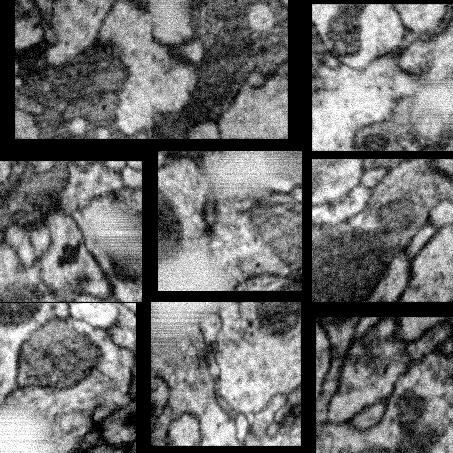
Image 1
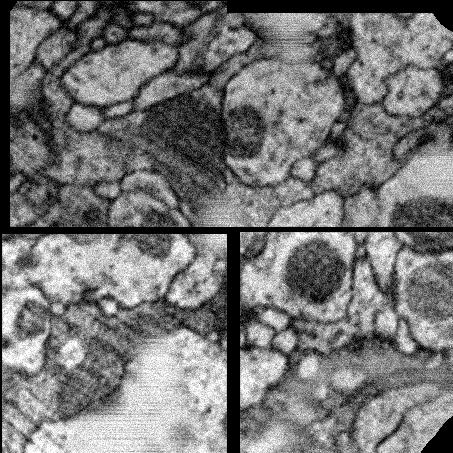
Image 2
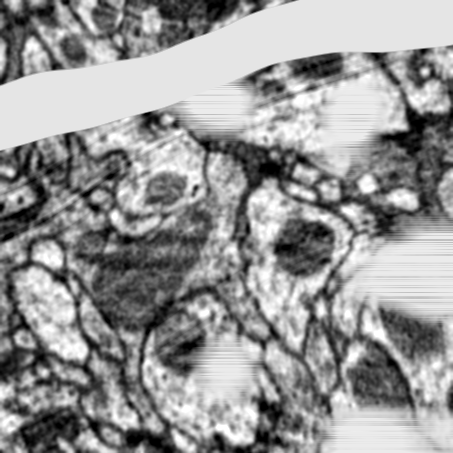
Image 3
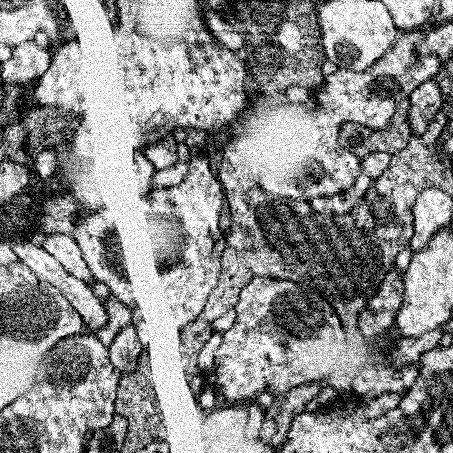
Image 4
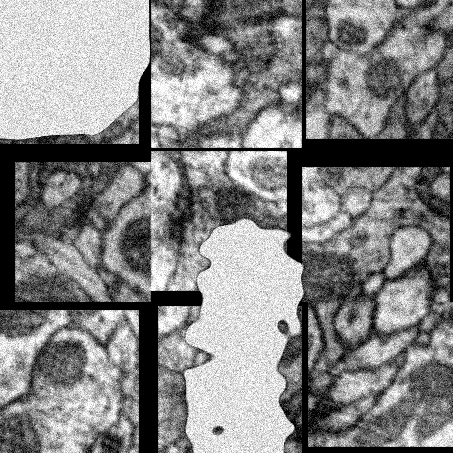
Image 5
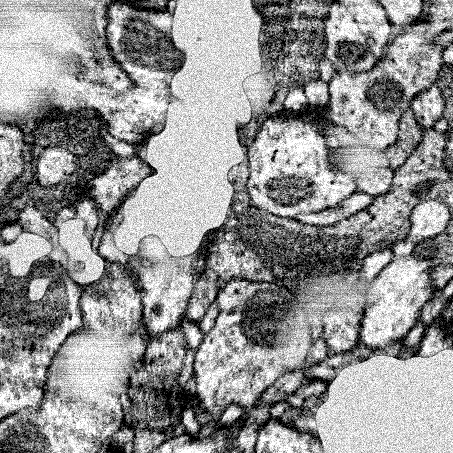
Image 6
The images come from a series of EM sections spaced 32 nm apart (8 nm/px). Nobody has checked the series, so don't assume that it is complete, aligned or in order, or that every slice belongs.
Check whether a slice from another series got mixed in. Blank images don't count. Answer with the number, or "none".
none

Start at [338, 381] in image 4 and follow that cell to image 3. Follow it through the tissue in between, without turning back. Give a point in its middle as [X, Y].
[133, 284]

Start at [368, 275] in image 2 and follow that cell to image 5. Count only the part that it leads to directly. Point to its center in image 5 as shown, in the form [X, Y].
[89, 243]

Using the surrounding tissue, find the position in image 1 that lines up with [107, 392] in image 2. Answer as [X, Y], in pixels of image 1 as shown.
[202, 12]

